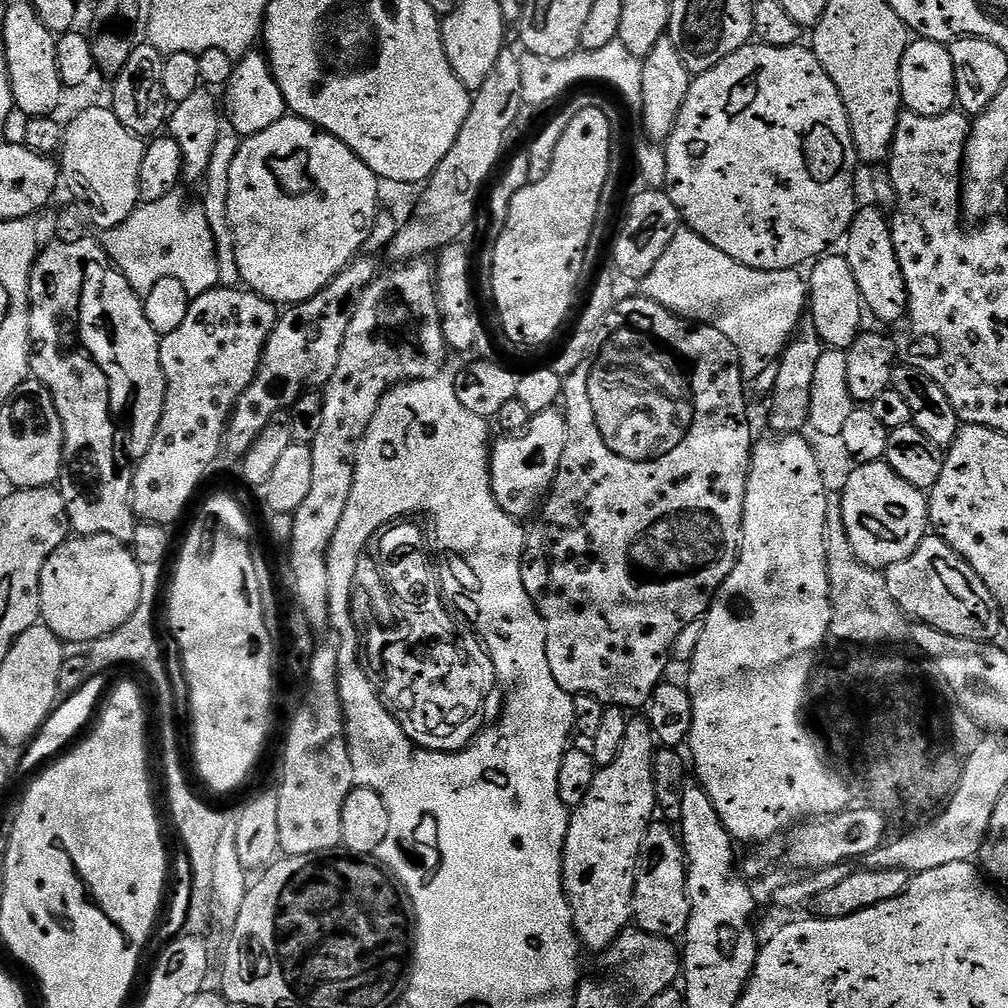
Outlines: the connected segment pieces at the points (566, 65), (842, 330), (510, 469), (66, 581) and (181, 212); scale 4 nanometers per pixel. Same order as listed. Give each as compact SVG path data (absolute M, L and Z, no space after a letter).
M619 40L610 42L610 46L602 46L602 50L594 50L593 52L585 52L577 50L572 56L567 56L561 60L551 60L550 58L542 58L538 54L530 54L524 52L520 56L520 65L522 66L522 98L524 104L540 108L543 104L548 104L551 100L556 100L563 94L567 88L572 88L575 84L580 84L583 80L601 80L604 84L613 84L618 91L624 95L624 100L632 106L638 106L642 102L642 60L641 57L630 54L630 50L626 50L626 46L622 46Z
M825 254L811 265L812 273L807 273L808 306L810 319L818 330L818 338L825 349L846 350L861 334L866 309L860 299L858 282L854 282L854 270L850 270L847 255Z
M554 407L535 413L524 431L505 435L500 438L504 440L491 445L492 493L506 514L525 518L537 511L538 505L552 488L556 471L562 462L562 450L566 450L567 433L564 413L559 407Z
M109 536L70 538L46 562L40 583L40 615L42 623L69 645L87 646L106 638L134 610L138 610L144 584L145 569L136 561L131 547Z
M182 192L166 194L166 198L158 198L158 202L141 203L126 222L103 233L105 254L142 298L148 296L162 278L176 278L192 298L220 284L218 254L210 222L203 207L199 203L191 204Z

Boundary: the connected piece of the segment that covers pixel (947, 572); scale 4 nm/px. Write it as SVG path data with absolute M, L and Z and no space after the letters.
M925 536L918 550L914 550L910 558L890 565L884 577L905 617L928 624L937 632L963 640L992 642L1002 631L1000 607L990 590L986 590L986 582L982 582L980 575L941 536Z

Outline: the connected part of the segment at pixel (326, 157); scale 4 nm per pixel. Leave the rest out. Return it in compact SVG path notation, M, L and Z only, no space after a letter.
M286 114L261 133L241 139L240 149L230 167L229 190L229 222L233 230L234 250L237 254L241 281L251 291L277 306L301 304L317 296L342 269L347 268L361 255L366 238L370 238L370 230L376 221L376 213L382 208L380 187L382 187L381 181L372 173L370 166L366 166L366 162L358 159L341 140L334 138L328 132L323 132L321 128L315 128L310 121L301 120L298 116Z

